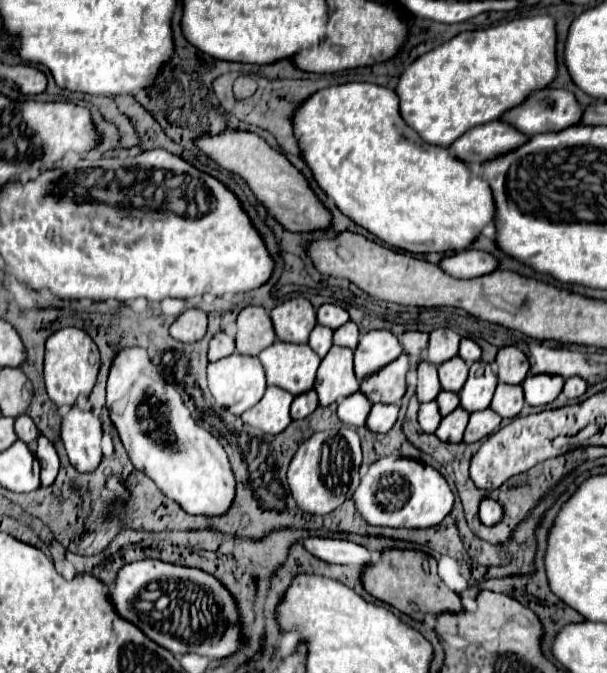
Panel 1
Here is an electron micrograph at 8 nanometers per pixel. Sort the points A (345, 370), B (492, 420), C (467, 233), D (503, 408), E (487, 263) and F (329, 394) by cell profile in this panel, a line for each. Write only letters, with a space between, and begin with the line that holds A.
A F
B
C
D
E

